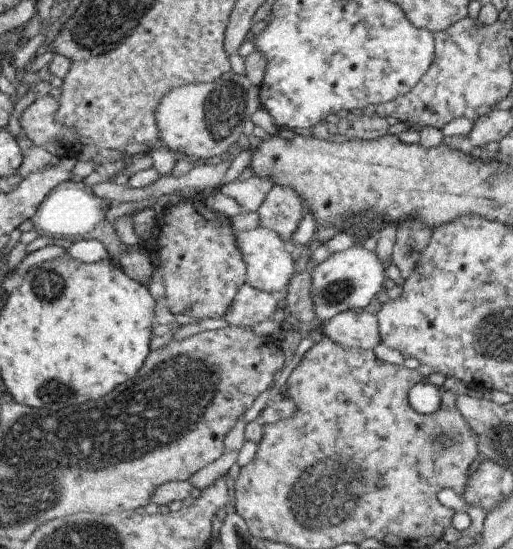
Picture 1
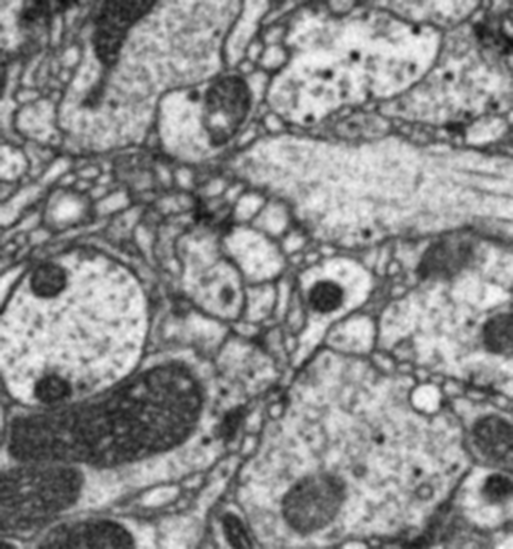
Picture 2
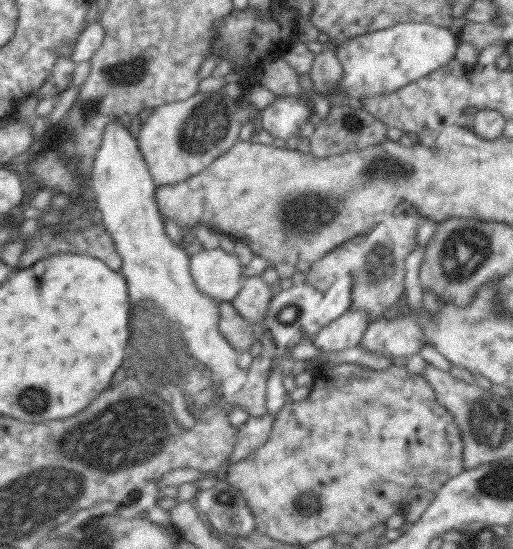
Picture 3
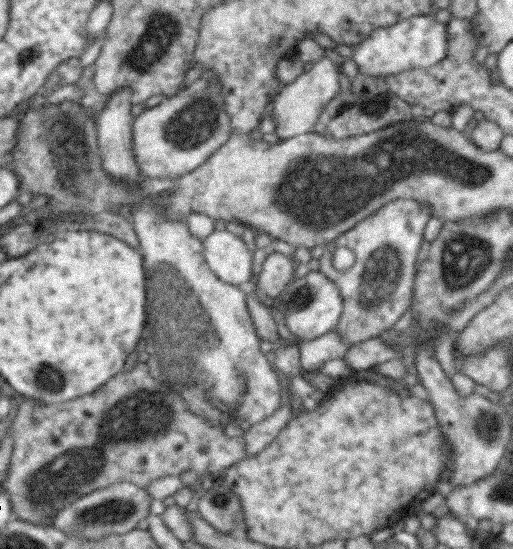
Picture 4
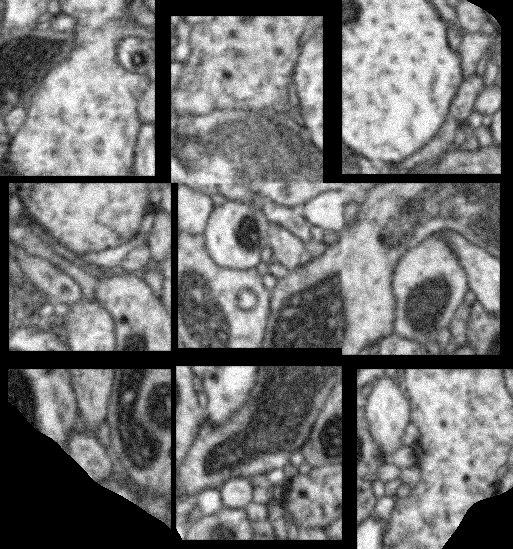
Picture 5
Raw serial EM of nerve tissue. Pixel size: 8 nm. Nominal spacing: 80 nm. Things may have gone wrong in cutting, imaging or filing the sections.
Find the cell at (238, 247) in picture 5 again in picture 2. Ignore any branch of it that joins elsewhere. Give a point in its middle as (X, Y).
(335, 287)

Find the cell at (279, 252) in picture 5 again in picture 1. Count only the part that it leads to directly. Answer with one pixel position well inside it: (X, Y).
(251, 306)

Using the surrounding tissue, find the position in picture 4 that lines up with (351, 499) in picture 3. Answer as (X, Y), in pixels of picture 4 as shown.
(353, 505)

